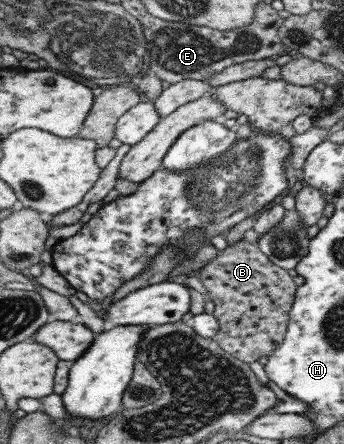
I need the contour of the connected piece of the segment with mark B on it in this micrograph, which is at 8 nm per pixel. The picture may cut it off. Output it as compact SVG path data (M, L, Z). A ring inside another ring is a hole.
M242 239L218 250L216 257L200 268L196 274L206 288L210 301L214 303L212 314L215 316L219 328L212 340L225 353L248 364L257 361L261 356L267 357L280 345L285 334L298 281L290 278L286 270L270 263L255 243Z

